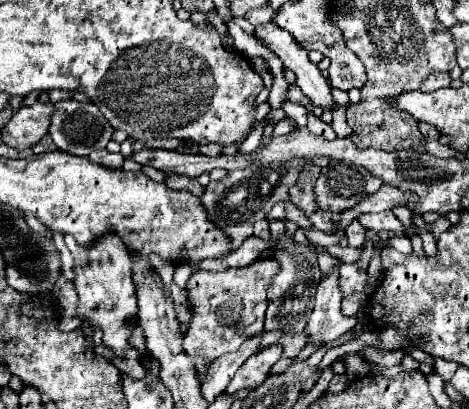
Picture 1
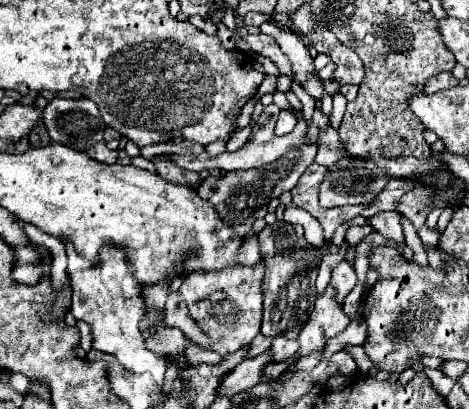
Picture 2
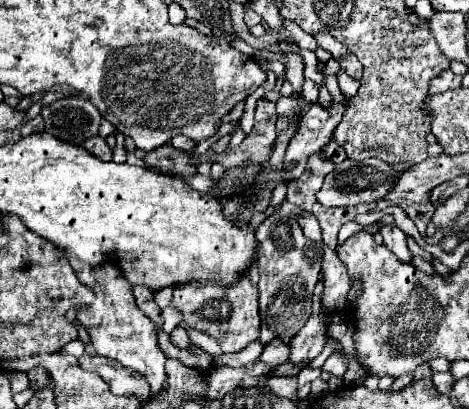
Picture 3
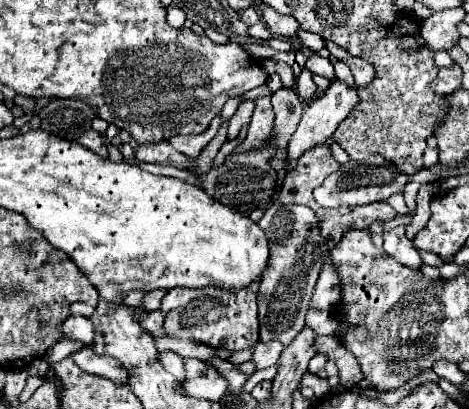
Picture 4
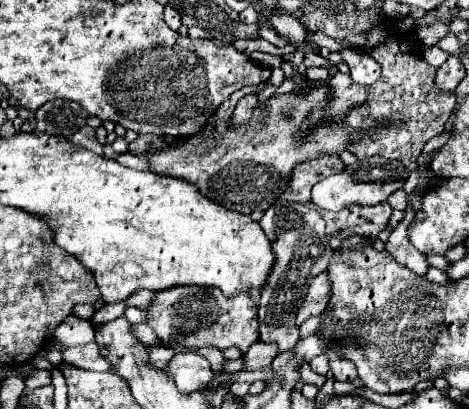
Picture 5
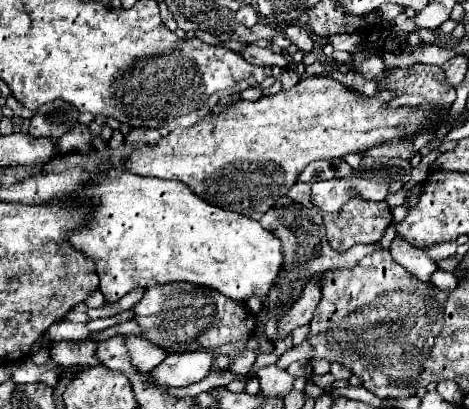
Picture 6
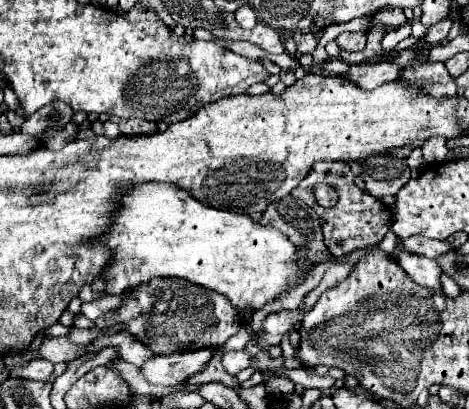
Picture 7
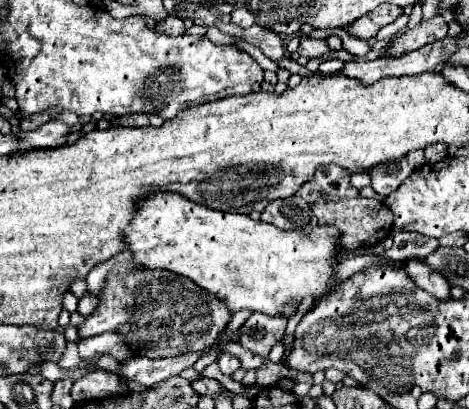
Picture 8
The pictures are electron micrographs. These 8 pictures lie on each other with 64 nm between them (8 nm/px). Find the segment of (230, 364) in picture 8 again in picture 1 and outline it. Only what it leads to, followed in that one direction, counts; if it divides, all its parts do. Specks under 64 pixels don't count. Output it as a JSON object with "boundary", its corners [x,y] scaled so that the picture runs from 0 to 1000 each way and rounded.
{"boundary":[[[652,812],[606,817],[597,826],[597,841],[606,841],[606,875],[631,875],[640,866],[640,856],[657,841],[657,822],[652,822]]]}

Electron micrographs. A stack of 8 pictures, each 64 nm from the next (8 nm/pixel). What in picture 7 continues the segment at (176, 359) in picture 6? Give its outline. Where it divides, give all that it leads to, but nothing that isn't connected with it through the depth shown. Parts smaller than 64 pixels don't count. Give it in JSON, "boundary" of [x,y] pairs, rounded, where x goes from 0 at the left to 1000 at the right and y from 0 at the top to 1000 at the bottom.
{"boundary":[[[426,851],[426,861],[380,861],[358,870],[333,870],[303,895],[303,914],[320,939],[375,944],[397,939],[405,919],[431,910],[435,890],[452,875],[448,851]]]}

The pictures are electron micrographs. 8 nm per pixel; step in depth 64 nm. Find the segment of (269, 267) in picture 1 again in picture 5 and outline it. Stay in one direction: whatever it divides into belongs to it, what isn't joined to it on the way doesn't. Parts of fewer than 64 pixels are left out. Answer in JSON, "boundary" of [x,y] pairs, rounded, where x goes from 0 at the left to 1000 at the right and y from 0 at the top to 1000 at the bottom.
{"boundary":[[[384,699],[333,714],[333,733],[311,763],[320,768],[320,802],[350,841],[367,851],[392,846],[418,856],[456,846],[465,856],[482,856],[490,846],[503,846],[520,866],[542,836],[550,836],[550,753],[529,714],[486,729],[465,704]]]}

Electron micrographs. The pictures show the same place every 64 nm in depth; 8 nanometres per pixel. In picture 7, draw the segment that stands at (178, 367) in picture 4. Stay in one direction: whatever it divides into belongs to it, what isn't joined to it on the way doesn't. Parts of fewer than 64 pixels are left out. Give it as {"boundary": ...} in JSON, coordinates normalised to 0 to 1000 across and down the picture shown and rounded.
{"boundary":[[[256,812],[256,817],[243,817],[243,822],[217,822],[217,826],[209,826],[209,831],[200,836],[196,861],[200,861],[205,851],[213,851],[213,841],[247,841],[247,851],[256,851],[260,880],[281,885],[281,890],[294,895],[294,900],[307,895],[307,880],[320,880],[320,875],[333,870],[316,846],[307,846],[307,841],[303,841],[290,822],[281,822],[277,812]]]}

